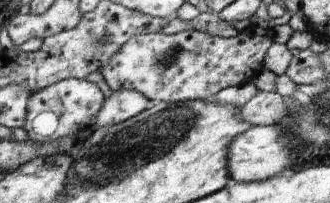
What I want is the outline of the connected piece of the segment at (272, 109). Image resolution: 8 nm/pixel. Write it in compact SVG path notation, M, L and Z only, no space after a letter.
M260 91L248 104L242 107L242 118L254 125L276 125L290 114L276 92Z

